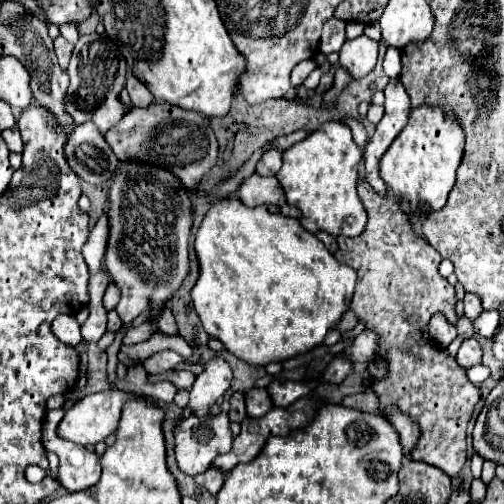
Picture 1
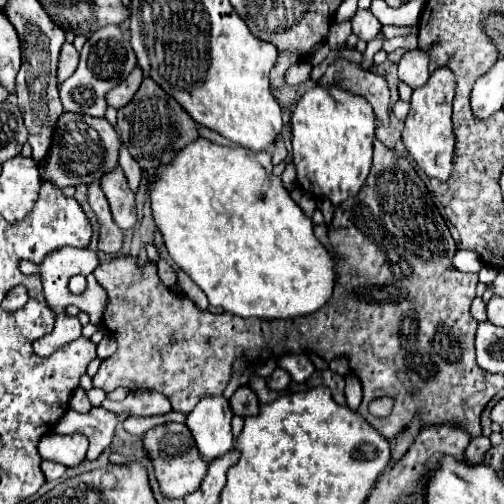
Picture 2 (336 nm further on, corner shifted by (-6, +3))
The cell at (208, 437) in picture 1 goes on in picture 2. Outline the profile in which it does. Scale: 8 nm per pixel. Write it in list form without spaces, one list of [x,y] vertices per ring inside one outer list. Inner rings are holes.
[[[164,422],[152,430],[146,432],[144,436],[144,446],[154,462],[154,470],[156,470],[156,478],[160,482],[160,488],[164,492],[164,496],[168,498],[184,498],[186,494],[194,492],[206,472],[208,472],[208,462],[200,456],[196,444],[194,444],[194,438],[192,438],[192,432],[188,432],[188,426],[186,424],[180,424],[180,422]]]

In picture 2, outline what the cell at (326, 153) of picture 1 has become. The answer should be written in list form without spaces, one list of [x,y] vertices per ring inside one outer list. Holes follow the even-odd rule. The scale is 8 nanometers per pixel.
[[[338,86],[308,90],[292,112],[292,160],[298,170],[298,186],[316,198],[328,198],[334,206],[356,196],[372,166],[372,142],[376,116],[372,106]]]

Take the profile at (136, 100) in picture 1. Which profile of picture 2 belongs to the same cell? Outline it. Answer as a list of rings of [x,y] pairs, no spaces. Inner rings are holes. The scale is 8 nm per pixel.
[[[136,66],[120,86],[116,86],[116,88],[112,88],[112,92],[108,92],[108,104],[114,108],[122,108],[124,104],[128,104],[132,100],[132,96],[138,92],[142,80],[144,80],[142,70],[140,70],[140,66]]]

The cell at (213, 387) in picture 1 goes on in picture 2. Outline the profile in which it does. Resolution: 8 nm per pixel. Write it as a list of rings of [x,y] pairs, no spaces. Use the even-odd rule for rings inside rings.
[[[202,396],[186,418],[194,442],[206,462],[226,454],[234,446],[230,432],[232,408],[224,396]]]

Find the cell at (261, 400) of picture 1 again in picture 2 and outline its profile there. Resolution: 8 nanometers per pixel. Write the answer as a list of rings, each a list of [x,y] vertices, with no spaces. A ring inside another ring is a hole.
[[[276,368],[268,378],[266,378],[266,384],[270,390],[286,390],[288,384],[290,384],[290,376],[288,372],[284,372],[282,368]]]

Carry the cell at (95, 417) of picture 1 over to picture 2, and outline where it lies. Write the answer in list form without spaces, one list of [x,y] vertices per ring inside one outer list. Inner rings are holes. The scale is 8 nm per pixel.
[[[82,432],[74,434],[50,434],[38,444],[38,452],[46,460],[54,460],[66,466],[76,466],[84,460],[88,450],[88,438]]]

